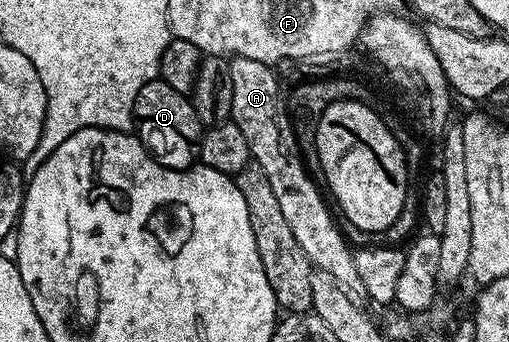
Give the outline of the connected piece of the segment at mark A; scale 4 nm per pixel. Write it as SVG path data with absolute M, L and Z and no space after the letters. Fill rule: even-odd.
M234 56L229 61L231 71L231 111L232 120L247 135L250 158L267 171L267 179L275 191L275 199L279 199L279 208L295 239L299 239L299 247L313 262L318 270L330 272L341 286L352 287L358 284L354 250L349 249L343 234L337 230L317 185L312 181L310 170L305 168L301 156L301 148L293 134L293 124L289 121L286 98L281 97L282 82L268 65L255 59L243 59Z

